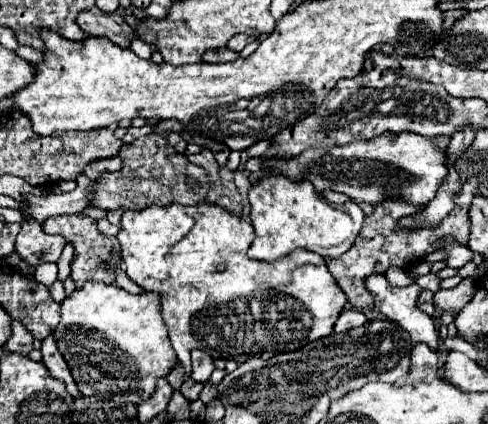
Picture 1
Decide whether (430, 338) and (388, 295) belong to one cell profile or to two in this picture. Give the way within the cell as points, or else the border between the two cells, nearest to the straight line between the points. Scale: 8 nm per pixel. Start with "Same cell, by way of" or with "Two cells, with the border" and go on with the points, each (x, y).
Same cell, by way of (416, 323)

